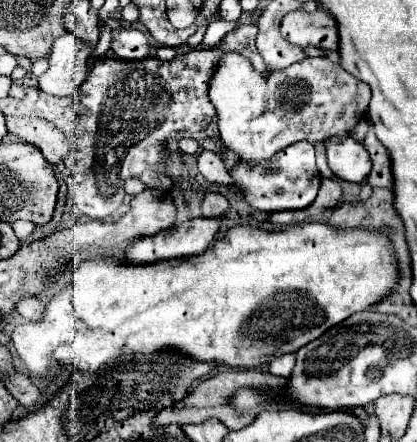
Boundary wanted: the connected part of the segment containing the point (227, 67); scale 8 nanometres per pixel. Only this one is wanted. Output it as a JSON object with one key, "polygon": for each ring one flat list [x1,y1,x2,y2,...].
{"polygon":[[227,53,219,59,215,75,209,87,209,99,217,109,219,119,219,133,227,149,235,151,241,161,259,163,271,159,277,151,297,143,297,141,325,141,331,137,345,137,351,135,357,121,367,113,367,105,371,99,371,89,367,83,355,79,351,73,343,71,341,65,329,59,315,59,307,57,291,67,275,73,257,73,251,63,237,55]]}

